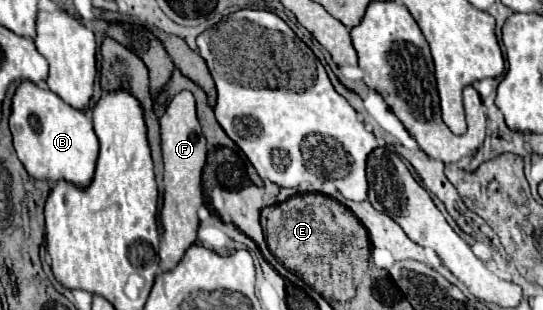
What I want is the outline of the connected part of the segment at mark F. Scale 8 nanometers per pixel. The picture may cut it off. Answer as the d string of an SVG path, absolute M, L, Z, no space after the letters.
M182 91L170 101L160 119L160 131L164 153L164 233L160 237L160 267L168 271L196 241L198 207L202 205L200 175L206 163L206 137L200 131L194 97L190 91Z

